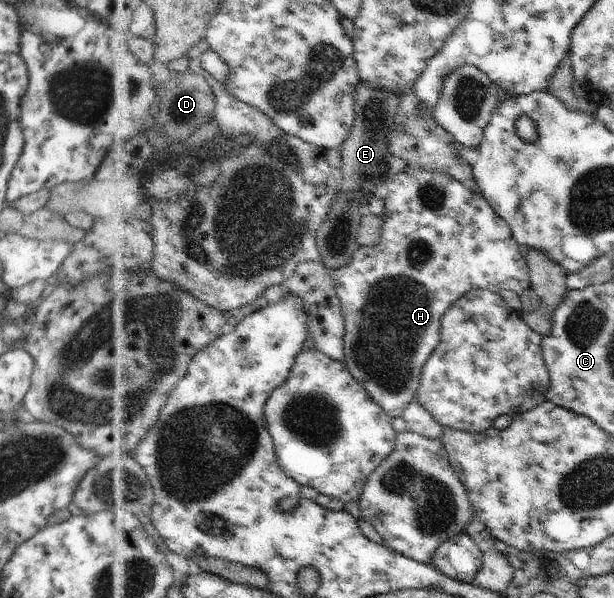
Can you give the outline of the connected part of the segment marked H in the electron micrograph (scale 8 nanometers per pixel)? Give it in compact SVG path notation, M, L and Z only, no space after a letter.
M408 165L405 170L399 172L388 183L384 196L387 202L387 213L384 215L386 224L381 243L376 246L362 245L354 255L352 262L336 270L333 269L332 276L346 317L346 362L352 369L357 381L360 381L393 417L399 417L417 399L424 375L424 367L441 345L444 329L443 321L444 317L448 315L448 311L464 295L476 289L491 290L500 294L511 290L521 296L522 293L531 288L531 267L521 255L521 243L516 238L513 226L504 217L501 217L501 214L493 207L492 202L483 193L474 192L465 182L448 173L432 172Z

